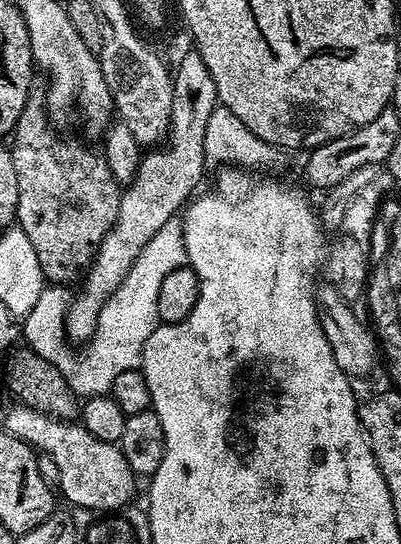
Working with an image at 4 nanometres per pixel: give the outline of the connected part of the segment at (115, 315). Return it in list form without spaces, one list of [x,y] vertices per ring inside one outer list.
[[[177,219],[164,222],[156,234],[140,250],[136,262],[128,270],[124,282],[116,286],[116,290],[104,302],[100,310],[100,318],[96,322],[96,330],[85,341],[78,360],[62,360],[56,364],[61,379],[65,380],[70,391],[78,398],[107,395],[124,370],[141,369],[142,351],[146,345],[146,337],[154,333],[160,321],[156,310],[156,298],[160,298],[160,285],[164,278],[172,274],[172,270],[183,267],[187,263],[186,247],[182,237],[182,226]]]

